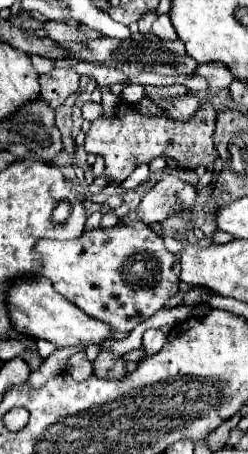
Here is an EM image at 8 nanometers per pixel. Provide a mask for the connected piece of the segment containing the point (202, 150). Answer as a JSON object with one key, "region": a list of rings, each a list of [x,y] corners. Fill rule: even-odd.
{"region":[[[204,102],[202,108],[196,112],[196,118],[192,122],[180,122],[170,118],[158,118],[158,116],[142,116],[138,110],[134,110],[132,104],[118,104],[116,116],[112,120],[100,118],[92,122],[84,148],[92,154],[102,154],[104,166],[106,166],[106,178],[112,182],[124,182],[138,164],[150,162],[156,156],[172,158],[184,168],[194,166],[212,166],[218,158],[216,148],[212,140],[215,129],[216,110],[210,102]]]}

